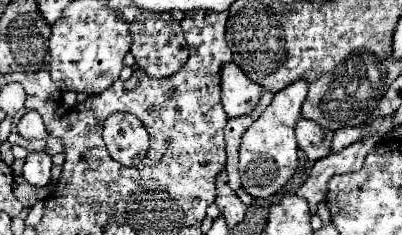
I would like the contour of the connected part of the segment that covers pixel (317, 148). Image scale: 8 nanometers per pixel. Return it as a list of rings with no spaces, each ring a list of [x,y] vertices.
[[[300,118],[298,124],[296,124],[298,144],[306,152],[308,160],[312,160],[312,162],[316,162],[320,158],[326,158],[332,152],[330,150],[332,148],[332,136],[334,136],[332,130],[326,130],[322,126],[316,126],[310,120]]]

